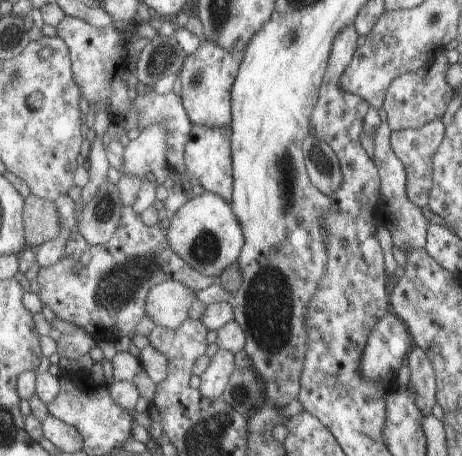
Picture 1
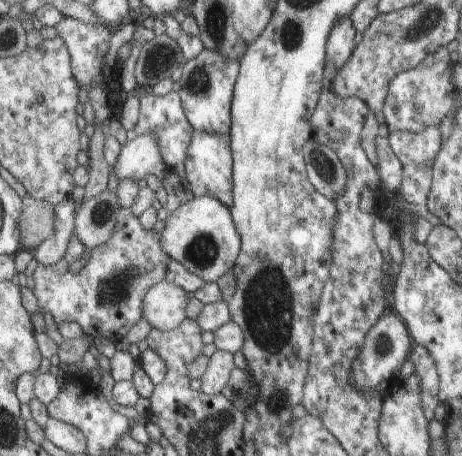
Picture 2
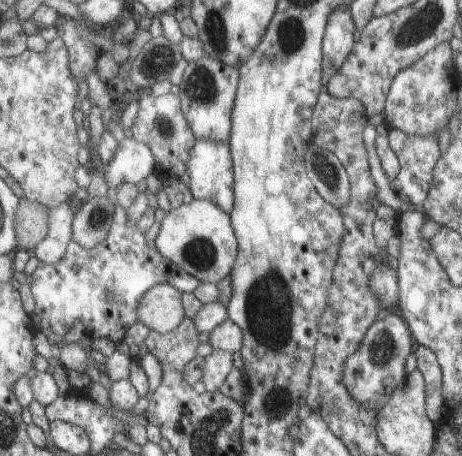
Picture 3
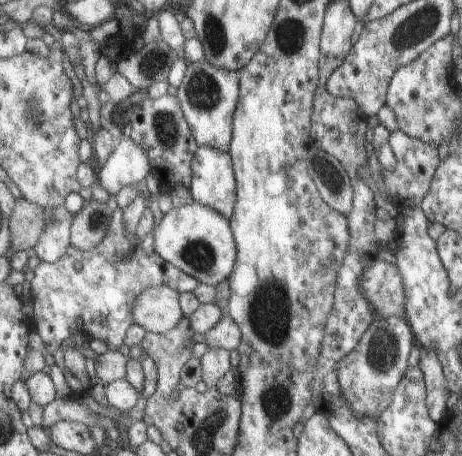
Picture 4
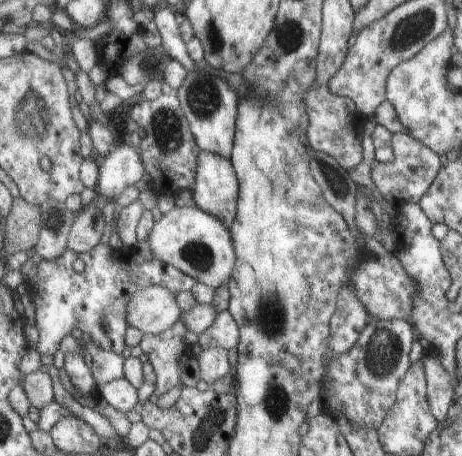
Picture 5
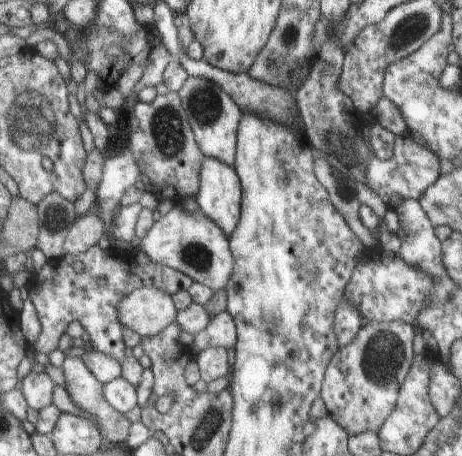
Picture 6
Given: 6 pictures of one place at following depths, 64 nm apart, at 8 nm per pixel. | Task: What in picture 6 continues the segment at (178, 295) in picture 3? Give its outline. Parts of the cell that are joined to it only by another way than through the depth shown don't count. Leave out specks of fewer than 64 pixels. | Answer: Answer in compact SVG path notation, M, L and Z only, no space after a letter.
M139 288L119 302L117 318L123 328L143 336L155 336L175 324L177 308L173 296L159 288Z

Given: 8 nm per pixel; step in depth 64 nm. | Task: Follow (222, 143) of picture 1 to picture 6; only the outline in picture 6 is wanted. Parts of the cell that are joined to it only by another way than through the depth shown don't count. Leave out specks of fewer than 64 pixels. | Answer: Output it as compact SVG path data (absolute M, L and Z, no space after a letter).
M203 156L195 200L201 214L219 224L219 228L229 236L241 212L241 182L233 166Z

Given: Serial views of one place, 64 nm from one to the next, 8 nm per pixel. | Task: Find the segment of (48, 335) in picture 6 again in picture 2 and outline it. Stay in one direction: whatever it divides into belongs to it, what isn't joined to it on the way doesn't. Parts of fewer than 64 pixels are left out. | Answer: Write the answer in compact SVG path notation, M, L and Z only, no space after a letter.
M123 206L117 212L117 228L107 242L89 250L73 234L65 256L57 264L37 264L33 282L33 294L39 304L37 314L51 314L57 324L77 322L85 336L105 336L113 342L127 336L129 328L143 318L143 298L155 284L171 282L189 294L207 284L201 276L191 274L183 264L167 256L161 248L161 232L143 228L131 208Z

